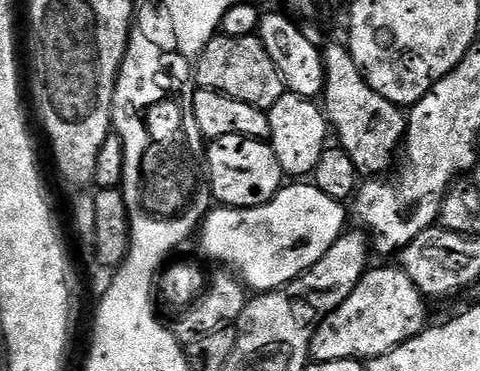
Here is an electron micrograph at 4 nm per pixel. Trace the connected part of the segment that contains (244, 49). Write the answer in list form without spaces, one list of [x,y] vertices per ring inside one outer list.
[[[220,33],[214,35],[197,58],[195,83],[200,89],[218,91],[227,97],[235,97],[235,101],[247,101],[247,105],[255,105],[255,109],[266,113],[273,108],[275,101],[279,101],[279,97],[287,94],[283,77],[279,69],[275,69],[275,61],[271,61],[271,53],[267,53],[257,35],[247,37],[227,37]]]

